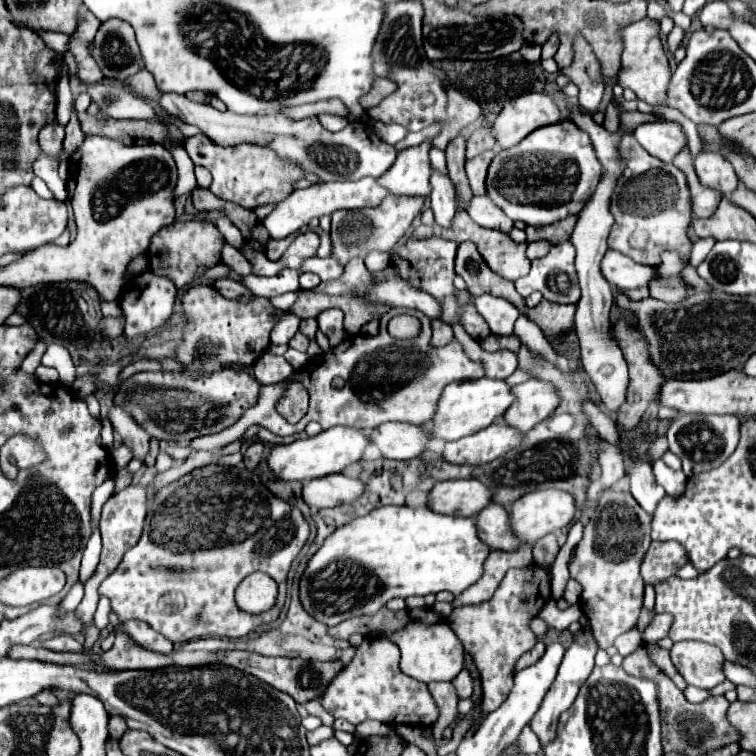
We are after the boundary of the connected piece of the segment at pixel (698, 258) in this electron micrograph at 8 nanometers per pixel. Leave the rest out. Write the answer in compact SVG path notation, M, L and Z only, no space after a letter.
M706 237L706 239L696 239L694 241L694 249L692 249L692 257L690 257L690 265L698 267L698 263L702 263L702 259L710 253L710 249L714 247L714 239Z

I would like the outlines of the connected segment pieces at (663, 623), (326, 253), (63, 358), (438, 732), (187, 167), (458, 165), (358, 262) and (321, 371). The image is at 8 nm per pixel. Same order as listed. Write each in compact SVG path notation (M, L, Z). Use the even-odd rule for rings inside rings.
M668 613L656 615L656 617L650 621L650 625L646 627L646 631L642 633L644 643L656 643L658 639L666 637L670 625L672 625L672 615L668 615Z
M320 229L320 237L322 237L322 243L317 251L317 256L320 258L327 258L332 255L332 244L330 239L330 233L324 233L322 229Z
M52 343L49 345L40 363L44 366L55 368L60 374L60 382L64 383L64 385L70 386L76 379L76 367L74 366L70 353L63 345L60 345L60 343Z
M430 683L428 689L436 699L434 703L438 703L438 719L434 721L432 729L435 740L439 741L443 738L444 729L454 725L458 719L458 697L452 683Z
M172 139L170 141L170 149L174 155L174 161L178 165L178 183L174 187L174 199L180 195L190 193L196 187L196 177L194 177L194 163L188 159L188 153L184 151L182 143Z
M456 137L448 143L446 147L446 163L448 163L448 171L450 171L450 179L458 191L458 209L464 209L466 201L472 197L468 179L466 179L466 171L464 171L464 163L466 163L466 139L464 137Z
M350 259L344 267L344 275L336 281L320 283L316 291L324 291L328 295L346 295L350 291L362 291L366 285L370 285L370 271L366 269L362 259Z
M390 309L380 319L380 333L376 337L368 337L368 335L366 337L364 335L346 337L338 347L330 349L328 355L320 353L318 357L310 359L310 363L302 371L292 373L288 379L280 383L262 385L258 403L246 409L244 415L228 429L224 429L218 435L210 435L212 439L208 441L208 447L214 449L214 447L222 447L222 445L236 441L252 425L260 425L272 431L274 435L294 435L294 433L304 431L304 427L310 421L318 421L322 429L330 429L336 425L372 429L386 421L402 421L402 423L412 423L412 425L428 423L434 417L436 401L448 383L464 381L464 379L480 379L484 377L484 369L480 363L474 363L466 357L466 353L462 351L456 339L444 347L432 347L430 345L430 337L432 337L430 317L414 309L404 309L400 313L416 315L422 321L424 333L420 333L414 339L406 339L406 341L390 337L386 331L386 325L390 317L398 315ZM294 381L302 383L306 391L310 393L310 409L296 425L290 425L276 411L276 405L284 389Z

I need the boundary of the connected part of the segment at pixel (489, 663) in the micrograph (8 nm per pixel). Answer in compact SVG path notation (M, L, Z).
M532 563L522 569L510 569L502 579L494 597L482 605L456 607L450 613L450 627L464 643L464 649L470 653L482 683L482 703L480 703L480 719L484 719L490 711L506 701L510 687L514 685L514 665L536 645L536 637L530 629L530 621L538 615L540 607L552 597L550 591L550 575L548 571Z

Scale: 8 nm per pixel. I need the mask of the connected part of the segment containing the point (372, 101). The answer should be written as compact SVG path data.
M382 79L382 81L374 83L372 91L370 91L370 93L366 93L366 95L360 99L360 103L362 103L362 107L368 111L368 109L372 109L374 105L378 105L384 97L388 97L394 89L396 89L396 87L394 87L394 83L392 83L392 81Z

